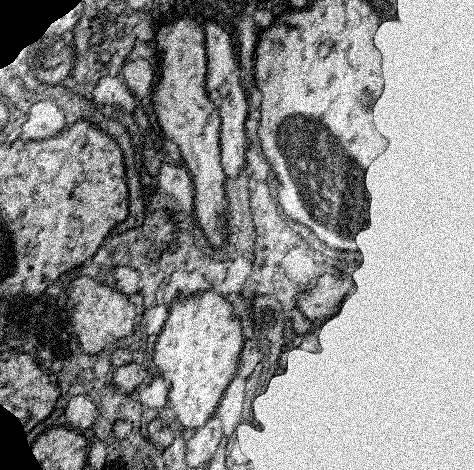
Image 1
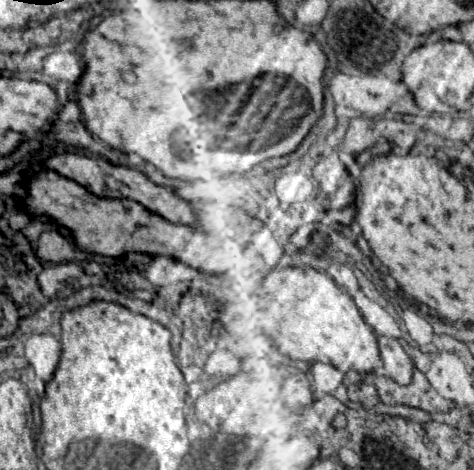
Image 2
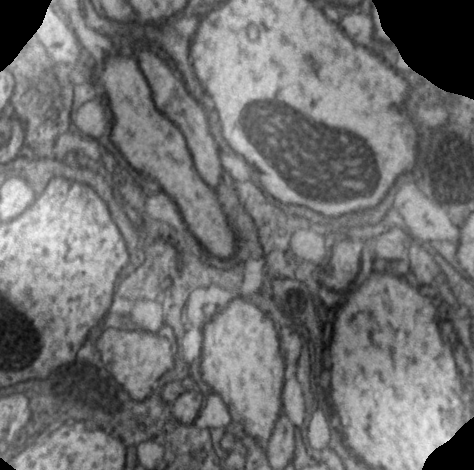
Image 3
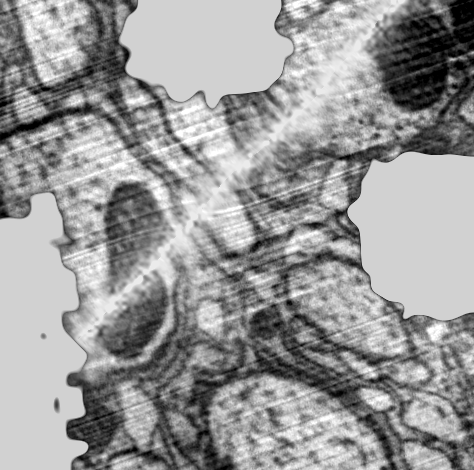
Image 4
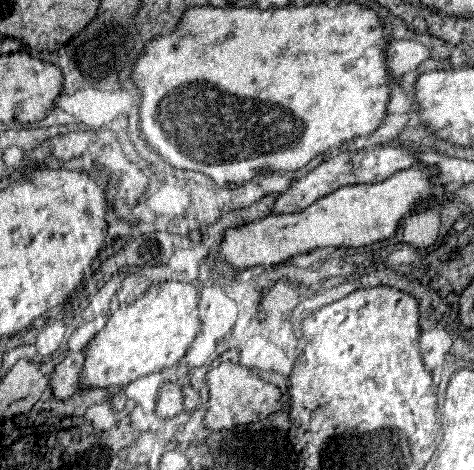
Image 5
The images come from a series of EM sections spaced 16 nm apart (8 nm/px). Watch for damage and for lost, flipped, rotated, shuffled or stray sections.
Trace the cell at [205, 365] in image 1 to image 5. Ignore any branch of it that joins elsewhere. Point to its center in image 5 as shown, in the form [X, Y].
[139, 339]

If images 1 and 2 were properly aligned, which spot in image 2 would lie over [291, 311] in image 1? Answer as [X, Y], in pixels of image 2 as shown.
[326, 217]

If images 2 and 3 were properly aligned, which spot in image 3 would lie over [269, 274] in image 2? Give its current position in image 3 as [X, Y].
[236, 298]

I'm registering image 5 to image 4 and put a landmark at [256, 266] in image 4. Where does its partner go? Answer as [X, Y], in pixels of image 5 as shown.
[209, 258]

